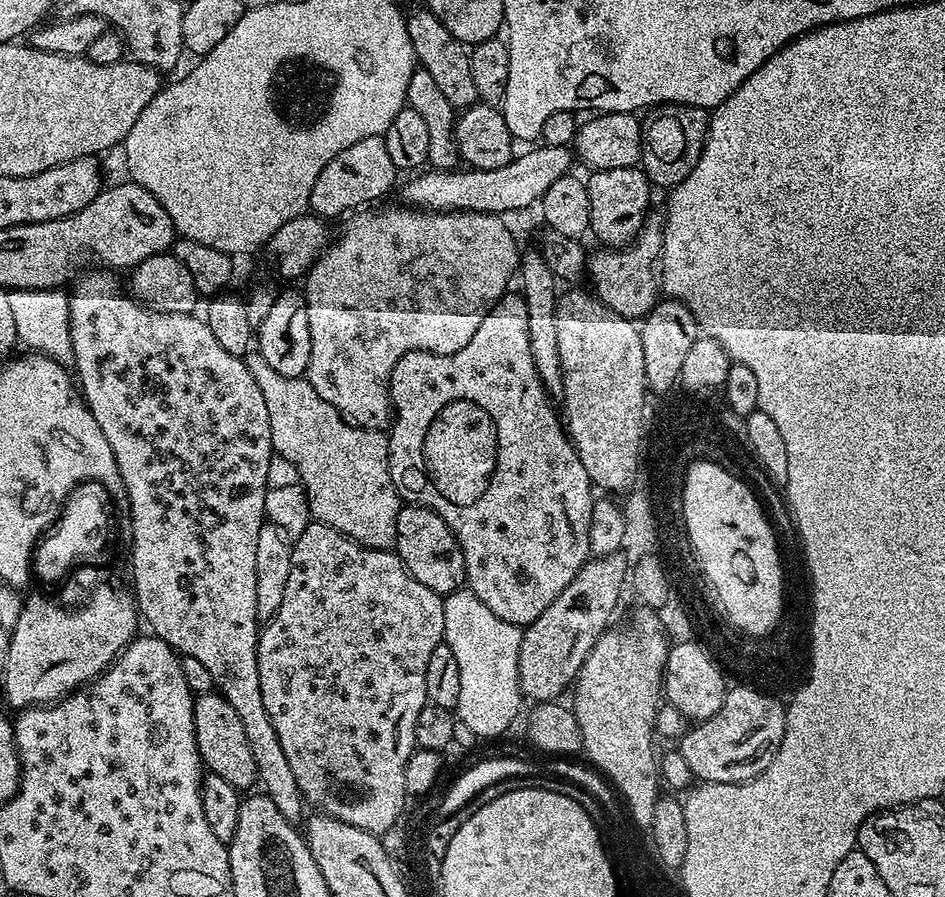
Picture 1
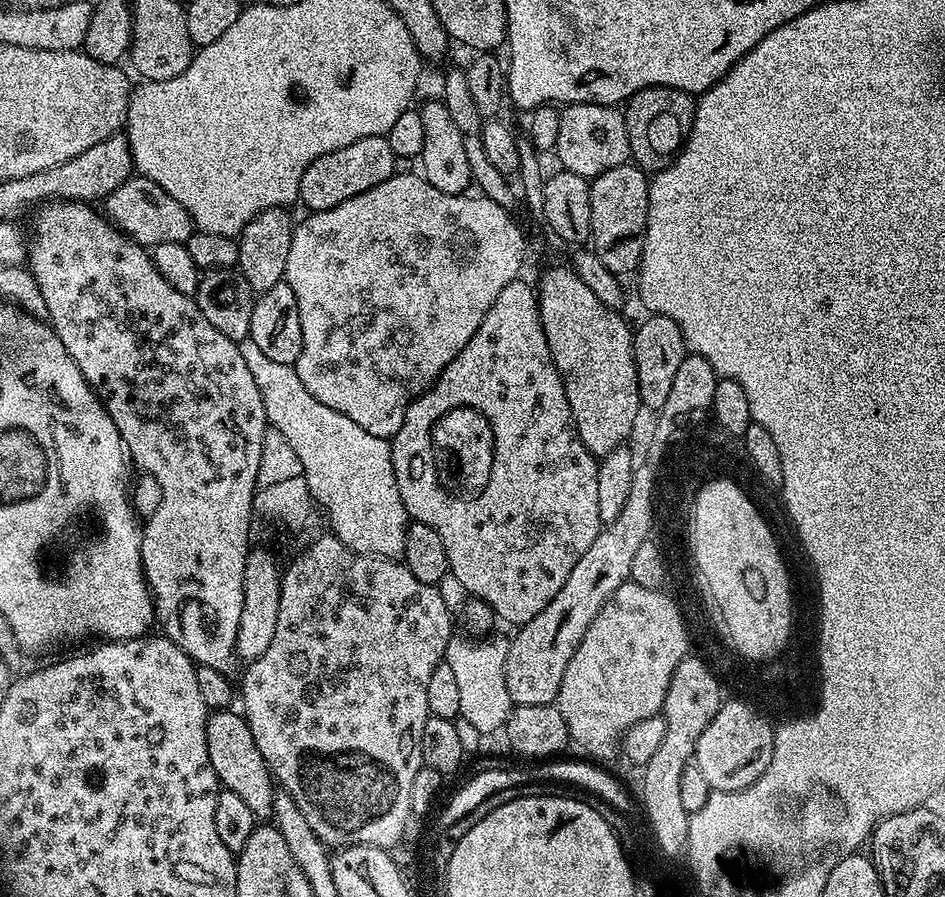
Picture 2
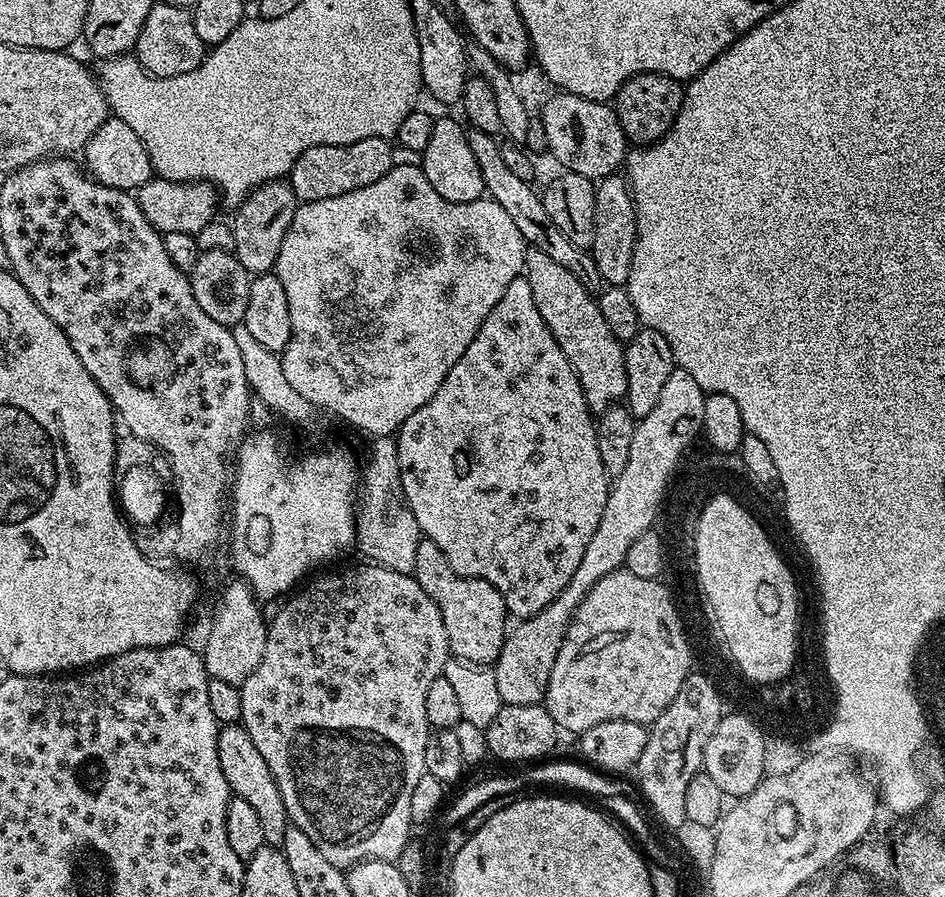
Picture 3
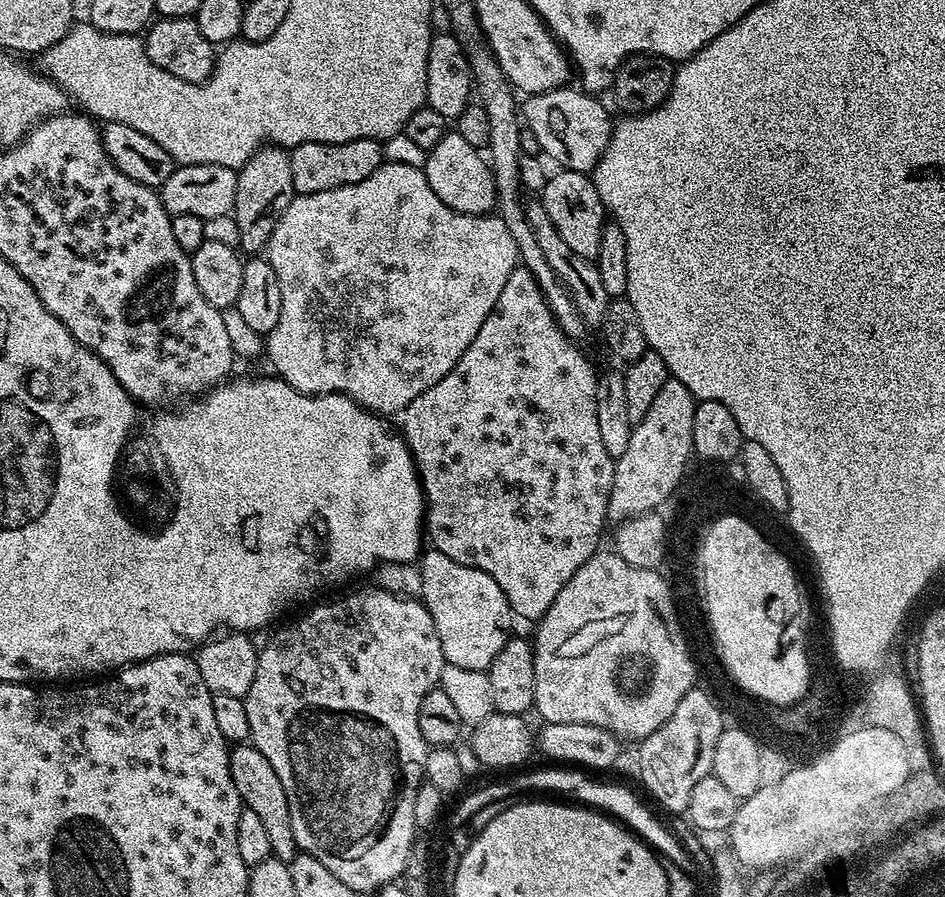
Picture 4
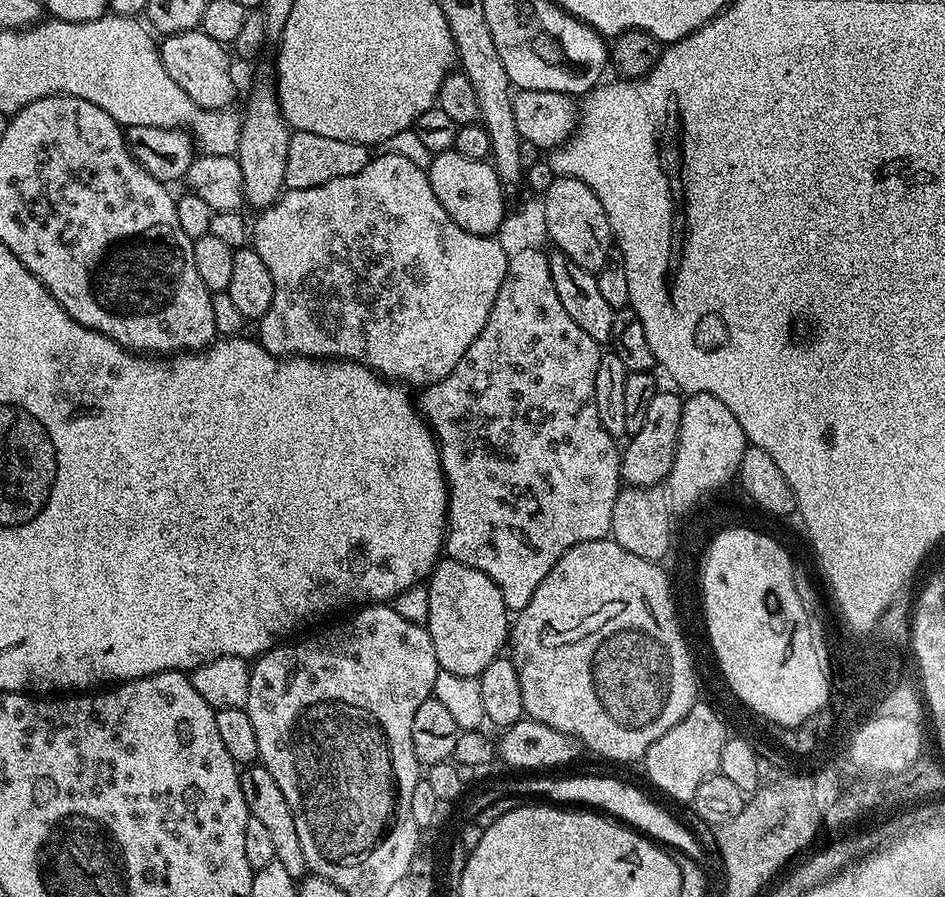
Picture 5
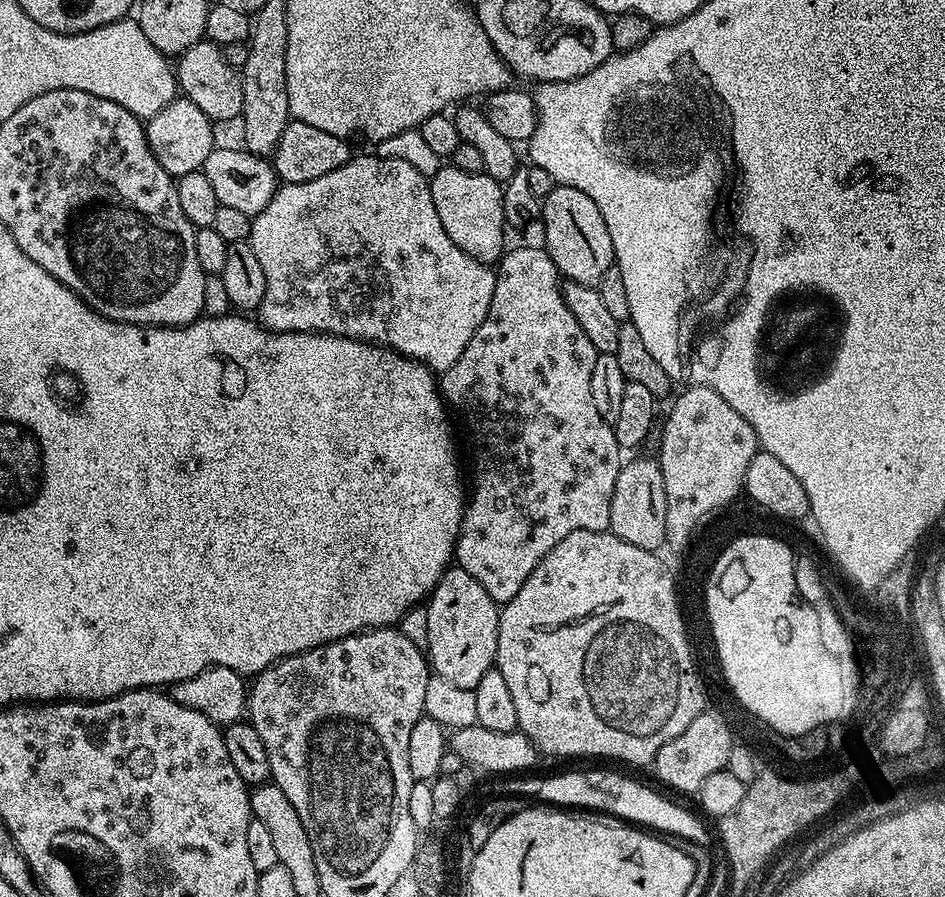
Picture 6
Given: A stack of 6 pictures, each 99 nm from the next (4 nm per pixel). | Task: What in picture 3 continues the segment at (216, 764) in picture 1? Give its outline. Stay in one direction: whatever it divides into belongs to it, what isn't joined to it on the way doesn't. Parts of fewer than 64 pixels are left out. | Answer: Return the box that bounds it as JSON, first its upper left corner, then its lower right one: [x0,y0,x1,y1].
[218,723,290,845]

